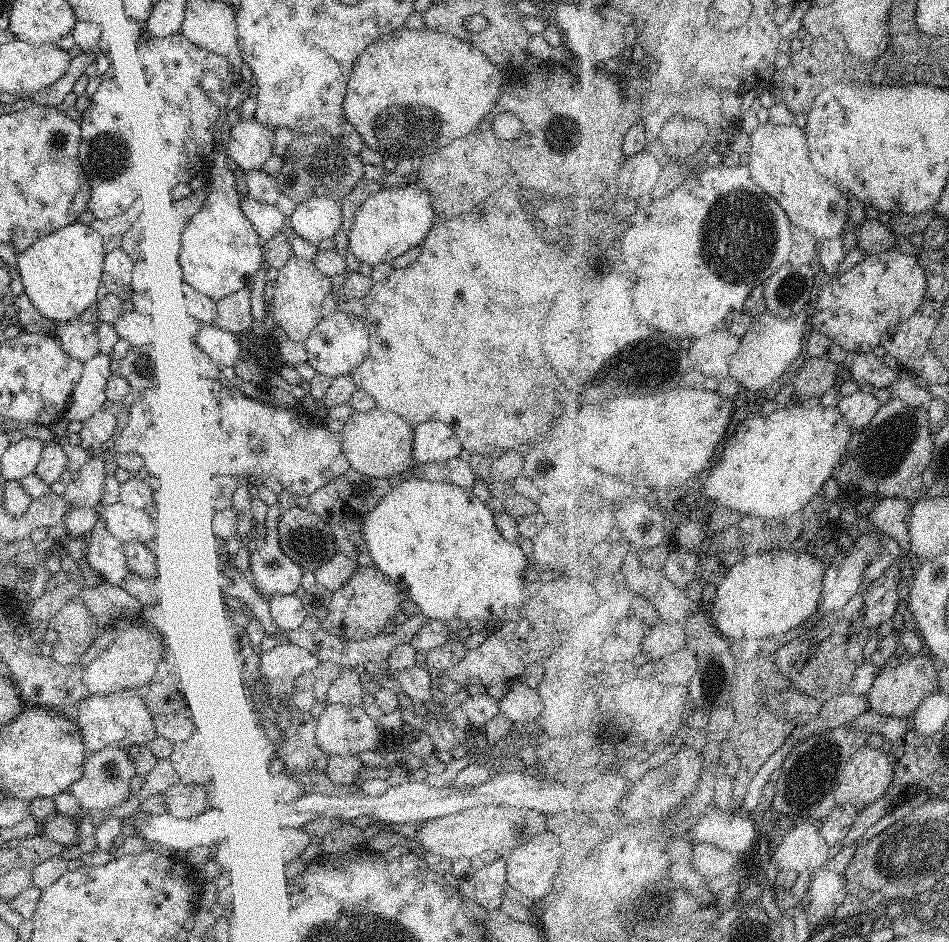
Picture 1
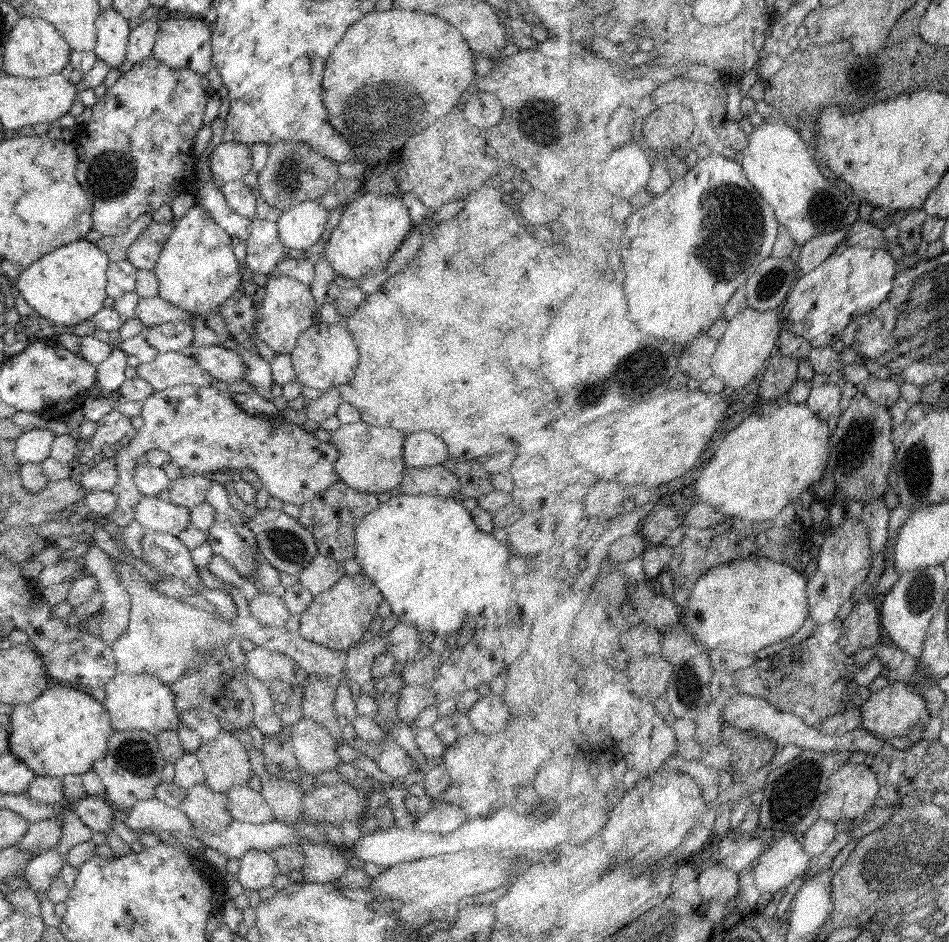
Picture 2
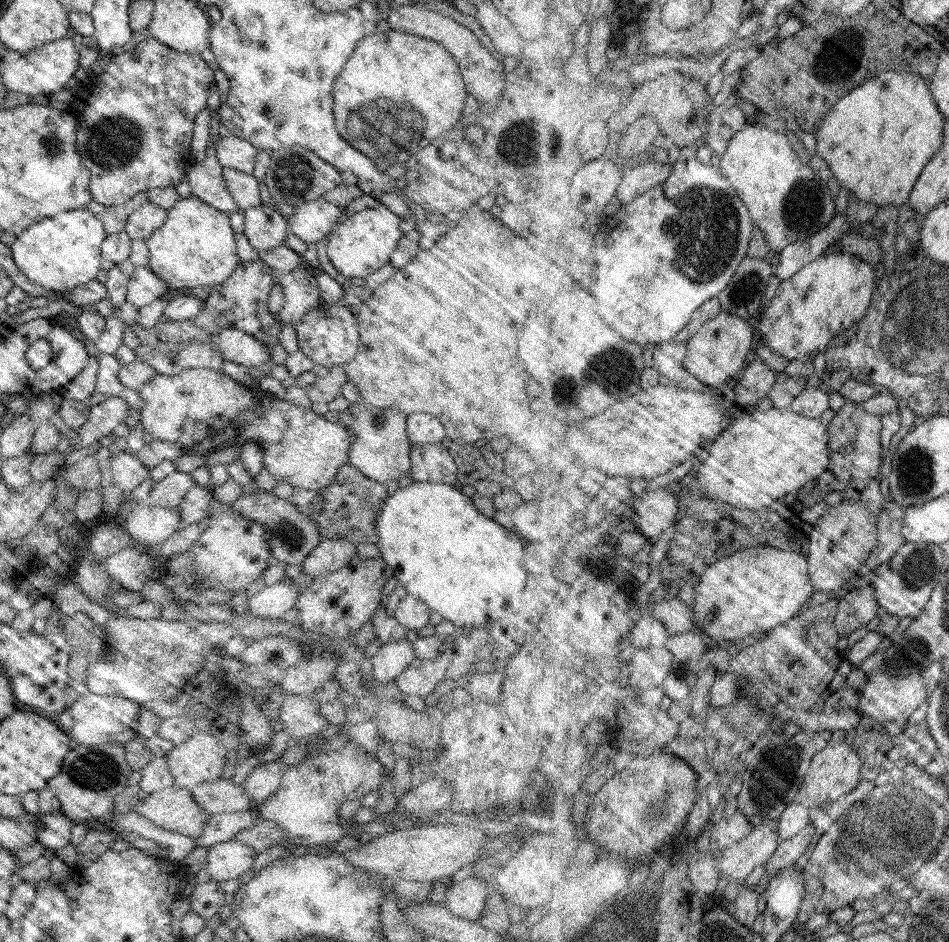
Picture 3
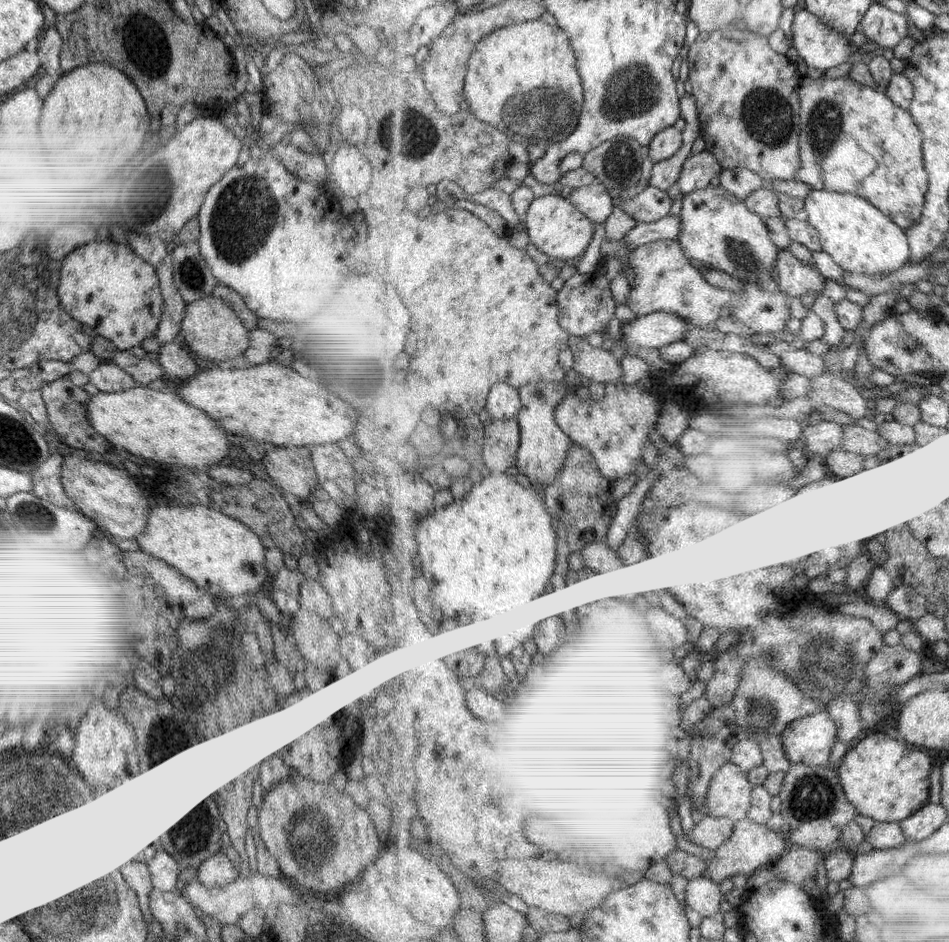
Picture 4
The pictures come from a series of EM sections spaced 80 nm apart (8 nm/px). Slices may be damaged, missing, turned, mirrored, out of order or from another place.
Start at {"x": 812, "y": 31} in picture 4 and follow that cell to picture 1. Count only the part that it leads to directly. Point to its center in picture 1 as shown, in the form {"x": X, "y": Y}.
{"x": 16, "y": 67}

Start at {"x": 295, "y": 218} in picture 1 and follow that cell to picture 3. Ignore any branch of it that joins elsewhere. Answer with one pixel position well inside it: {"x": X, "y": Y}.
{"x": 313, "y": 220}

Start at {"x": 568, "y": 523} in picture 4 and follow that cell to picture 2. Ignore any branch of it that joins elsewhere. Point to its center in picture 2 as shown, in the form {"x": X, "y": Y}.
{"x": 330, "y": 517}

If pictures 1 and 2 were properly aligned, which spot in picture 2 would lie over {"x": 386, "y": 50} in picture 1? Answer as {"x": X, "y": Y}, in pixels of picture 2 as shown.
{"x": 354, "y": 38}

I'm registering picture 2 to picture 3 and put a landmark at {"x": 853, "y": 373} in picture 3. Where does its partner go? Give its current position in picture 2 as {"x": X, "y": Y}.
{"x": 861, "y": 359}

